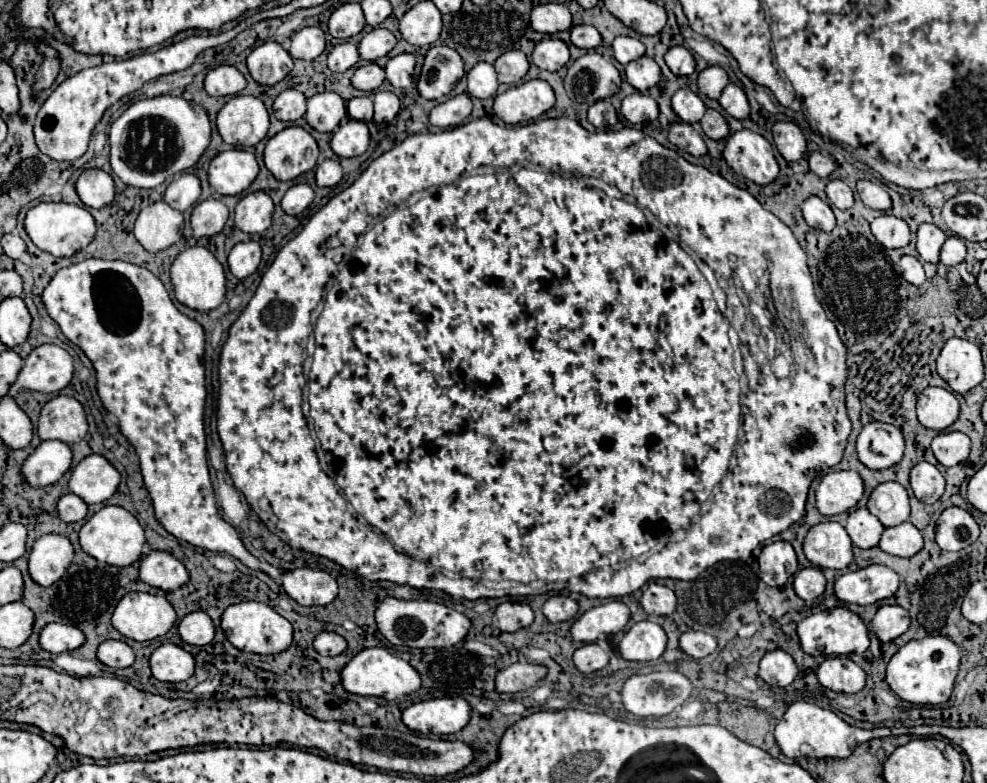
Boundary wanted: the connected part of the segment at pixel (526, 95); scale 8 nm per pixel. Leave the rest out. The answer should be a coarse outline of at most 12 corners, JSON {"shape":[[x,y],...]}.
{"shape":[[526,81],[494,99],[508,125],[554,107],[546,81]]}

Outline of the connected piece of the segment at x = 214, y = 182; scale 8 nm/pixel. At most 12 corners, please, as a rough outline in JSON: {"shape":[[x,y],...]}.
{"shape":[[218,153],[208,179],[218,195],[238,195],[258,175],[254,153]]}

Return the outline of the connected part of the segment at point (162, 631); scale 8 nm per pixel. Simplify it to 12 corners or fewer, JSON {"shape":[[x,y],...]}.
{"shape":[[128,593],[112,625],[126,639],[150,641],[174,625],[158,595]]}

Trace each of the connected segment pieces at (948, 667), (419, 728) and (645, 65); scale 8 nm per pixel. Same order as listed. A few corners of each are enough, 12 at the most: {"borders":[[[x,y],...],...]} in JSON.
{"borders":[[[948,637],[906,643],[886,683],[908,703],[944,705],[960,667]],[[462,697],[406,707],[402,721],[422,735],[448,735],[470,721]],[[646,55],[626,65],[626,81],[646,93],[660,81],[656,61]]]}

